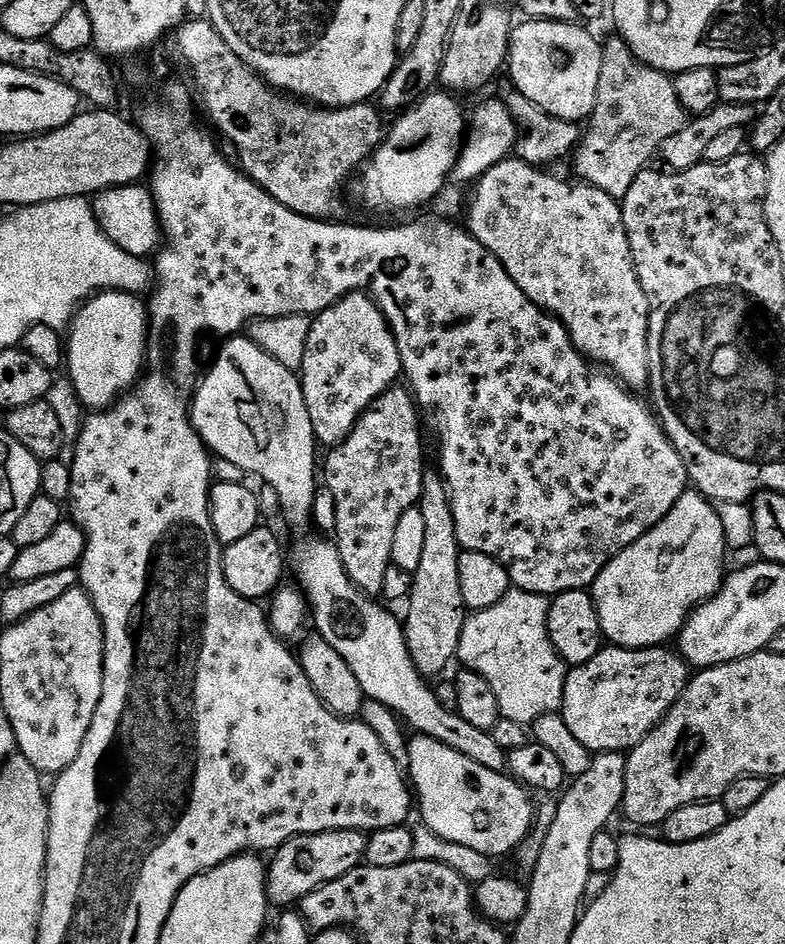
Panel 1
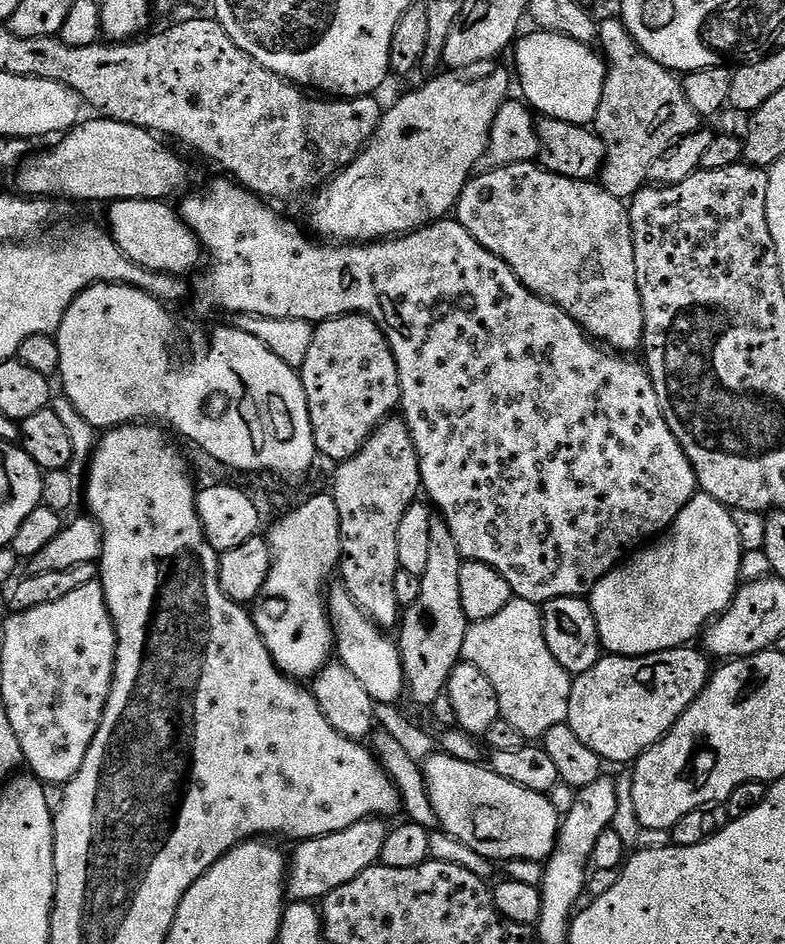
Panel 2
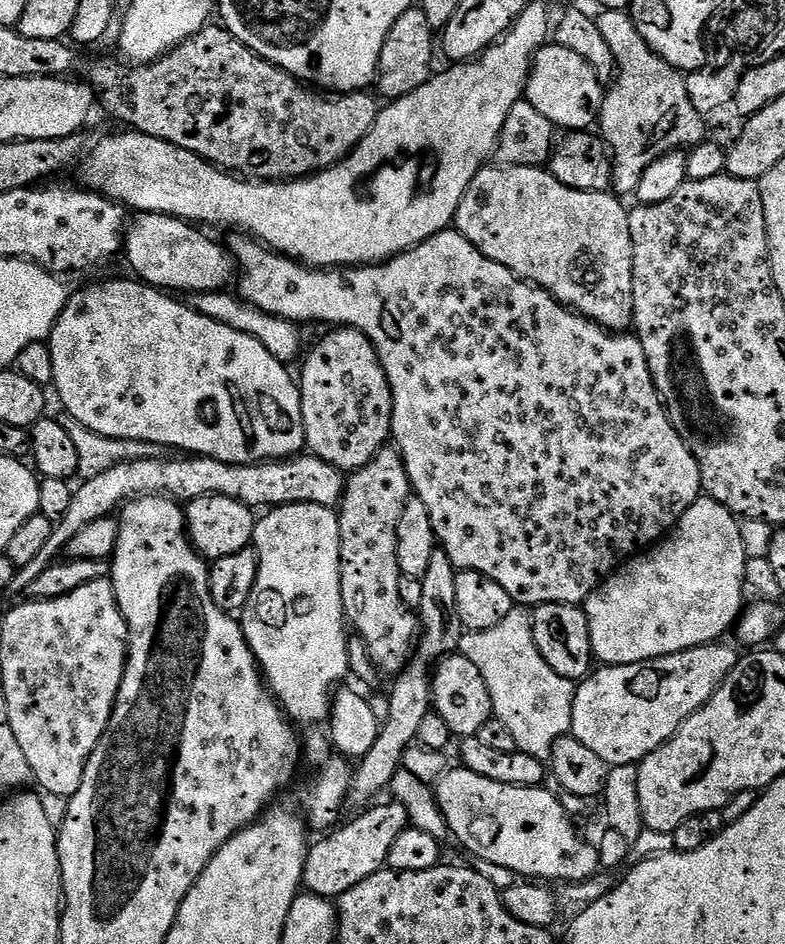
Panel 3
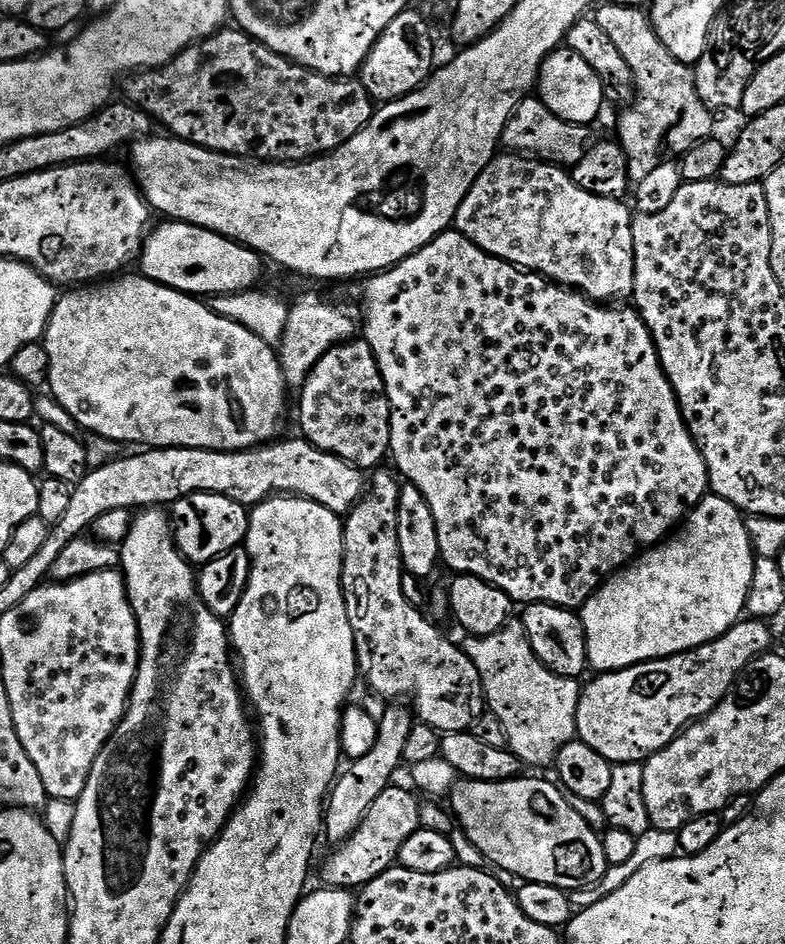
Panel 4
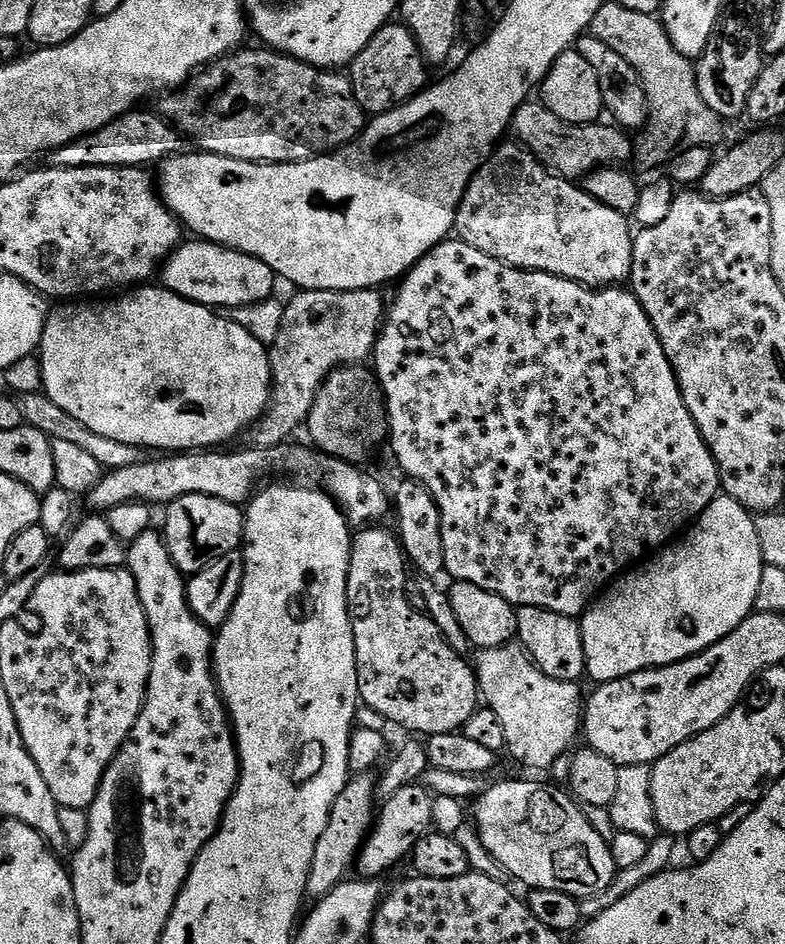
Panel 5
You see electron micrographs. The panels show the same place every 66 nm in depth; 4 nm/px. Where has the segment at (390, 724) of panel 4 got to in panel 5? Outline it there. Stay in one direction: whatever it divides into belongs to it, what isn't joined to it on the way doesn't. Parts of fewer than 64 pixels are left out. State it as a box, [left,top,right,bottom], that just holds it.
[306,774,378,901]

